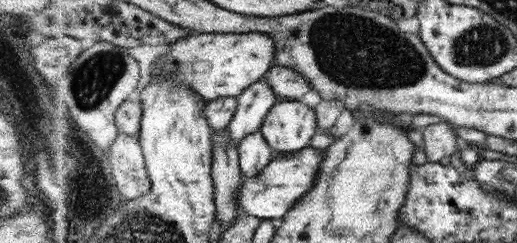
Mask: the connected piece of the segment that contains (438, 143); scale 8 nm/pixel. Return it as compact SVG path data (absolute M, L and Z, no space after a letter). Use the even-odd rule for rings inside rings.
M446 121L422 127L424 153L428 162L444 162L457 147L457 134L454 126Z

